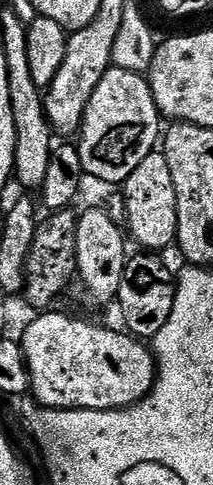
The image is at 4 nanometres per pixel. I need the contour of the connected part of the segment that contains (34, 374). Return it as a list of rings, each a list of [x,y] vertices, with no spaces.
[[[59,310],[36,314],[21,338],[34,402],[58,411],[120,411],[146,399],[157,370],[152,348],[130,333],[110,331]]]

